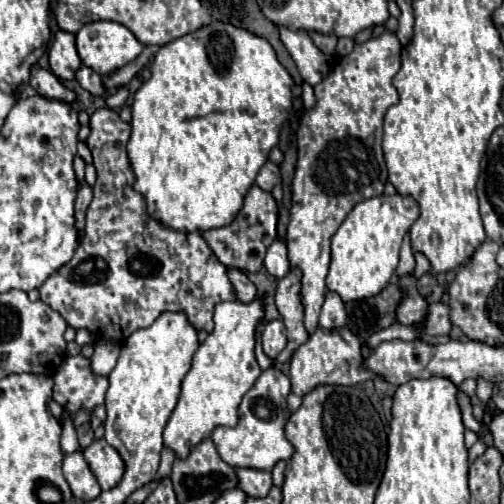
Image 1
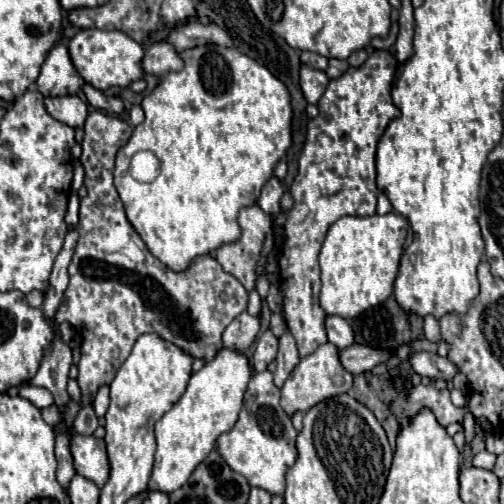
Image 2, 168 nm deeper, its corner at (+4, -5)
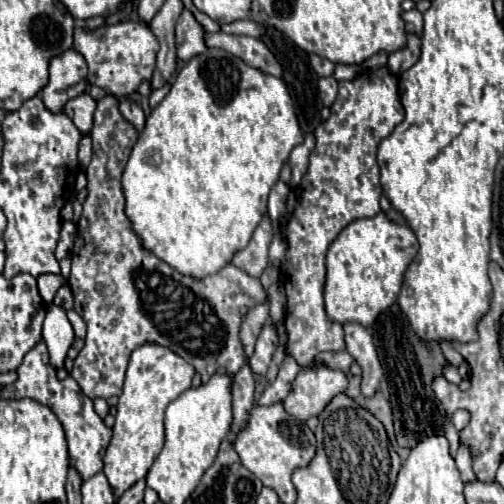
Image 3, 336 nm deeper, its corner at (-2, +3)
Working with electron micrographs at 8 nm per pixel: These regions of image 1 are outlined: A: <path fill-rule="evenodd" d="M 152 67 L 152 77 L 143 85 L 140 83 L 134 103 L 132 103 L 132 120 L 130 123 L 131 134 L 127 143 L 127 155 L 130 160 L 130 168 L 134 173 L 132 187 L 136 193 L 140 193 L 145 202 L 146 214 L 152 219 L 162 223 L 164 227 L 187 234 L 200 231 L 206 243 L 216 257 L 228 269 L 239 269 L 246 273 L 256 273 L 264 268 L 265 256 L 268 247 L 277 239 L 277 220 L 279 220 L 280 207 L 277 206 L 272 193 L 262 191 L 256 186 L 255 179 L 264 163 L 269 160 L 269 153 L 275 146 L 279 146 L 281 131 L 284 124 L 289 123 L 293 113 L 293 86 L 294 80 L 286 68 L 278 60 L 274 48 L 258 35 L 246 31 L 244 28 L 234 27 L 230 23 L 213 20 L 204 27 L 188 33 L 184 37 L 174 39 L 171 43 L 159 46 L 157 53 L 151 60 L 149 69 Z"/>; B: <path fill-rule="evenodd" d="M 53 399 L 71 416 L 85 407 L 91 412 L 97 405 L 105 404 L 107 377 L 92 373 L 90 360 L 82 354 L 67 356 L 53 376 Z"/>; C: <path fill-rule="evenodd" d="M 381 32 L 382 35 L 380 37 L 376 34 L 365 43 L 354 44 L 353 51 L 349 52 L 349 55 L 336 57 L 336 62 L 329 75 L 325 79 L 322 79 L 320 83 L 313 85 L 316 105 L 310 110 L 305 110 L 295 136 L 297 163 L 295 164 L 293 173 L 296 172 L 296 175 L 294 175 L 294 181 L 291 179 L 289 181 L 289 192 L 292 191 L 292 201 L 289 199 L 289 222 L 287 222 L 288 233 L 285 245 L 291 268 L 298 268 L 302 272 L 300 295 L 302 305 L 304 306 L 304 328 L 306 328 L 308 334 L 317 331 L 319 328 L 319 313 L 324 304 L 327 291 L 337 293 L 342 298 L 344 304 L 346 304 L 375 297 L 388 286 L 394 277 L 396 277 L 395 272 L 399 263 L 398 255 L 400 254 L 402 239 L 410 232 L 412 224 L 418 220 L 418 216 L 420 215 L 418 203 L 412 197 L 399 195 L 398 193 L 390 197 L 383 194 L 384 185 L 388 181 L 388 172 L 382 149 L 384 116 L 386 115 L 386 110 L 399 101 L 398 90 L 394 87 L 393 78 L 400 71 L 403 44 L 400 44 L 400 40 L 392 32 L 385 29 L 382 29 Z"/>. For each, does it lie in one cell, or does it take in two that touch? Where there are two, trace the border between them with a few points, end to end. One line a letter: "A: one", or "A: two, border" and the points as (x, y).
A: two, border (254, 183), (247, 190), (240, 210), (230, 222), (224, 226), (209, 228), (201, 232)
B: one
C: two, border (383, 194), (358, 202), (331, 235), (330, 259), (324, 282), (327, 290)

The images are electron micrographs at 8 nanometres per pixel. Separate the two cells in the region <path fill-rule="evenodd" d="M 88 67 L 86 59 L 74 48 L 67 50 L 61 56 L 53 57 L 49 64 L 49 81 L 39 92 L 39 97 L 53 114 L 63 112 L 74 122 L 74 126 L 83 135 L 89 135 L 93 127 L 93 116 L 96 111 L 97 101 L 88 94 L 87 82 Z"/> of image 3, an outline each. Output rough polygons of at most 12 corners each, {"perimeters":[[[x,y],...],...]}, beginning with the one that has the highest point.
{"perimeters":[[[74,48],[53,57],[39,97],[53,114],[87,92],[86,59]],[[88,92],[66,102],[63,113],[89,135],[97,101]]]}

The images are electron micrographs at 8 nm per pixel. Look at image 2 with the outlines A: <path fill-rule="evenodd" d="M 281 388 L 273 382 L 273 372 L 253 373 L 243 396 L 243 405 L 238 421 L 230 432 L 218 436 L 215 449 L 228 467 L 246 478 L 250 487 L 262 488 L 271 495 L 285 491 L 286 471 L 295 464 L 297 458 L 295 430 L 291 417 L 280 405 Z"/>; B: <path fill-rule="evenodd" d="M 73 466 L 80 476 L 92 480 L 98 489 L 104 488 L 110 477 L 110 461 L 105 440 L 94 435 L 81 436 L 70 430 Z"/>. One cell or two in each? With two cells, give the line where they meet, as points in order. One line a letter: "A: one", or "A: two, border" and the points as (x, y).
A: one
B: one

